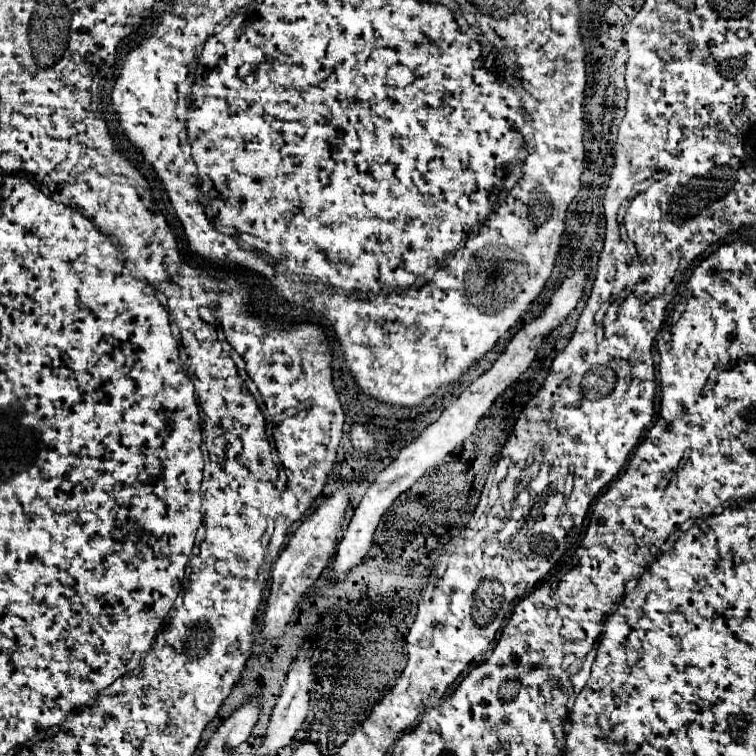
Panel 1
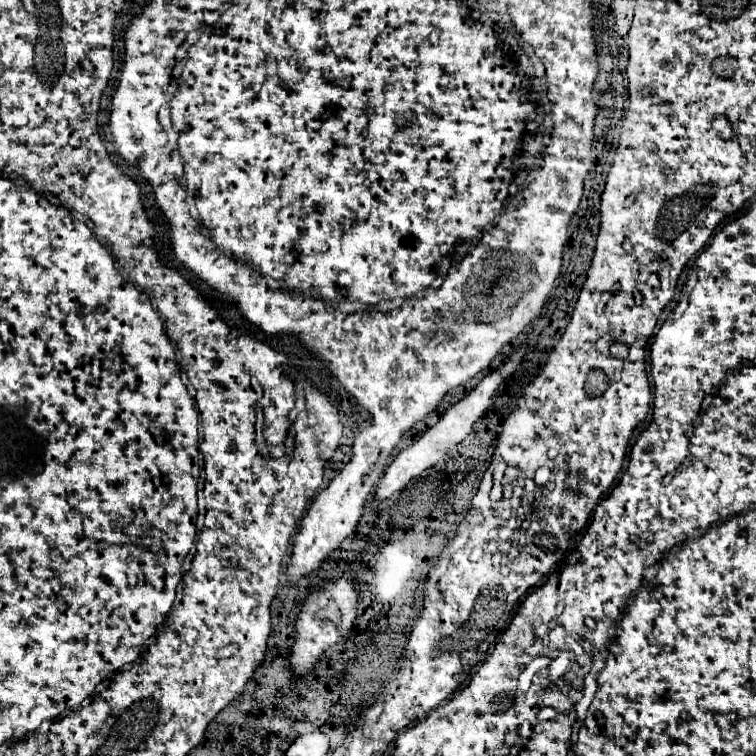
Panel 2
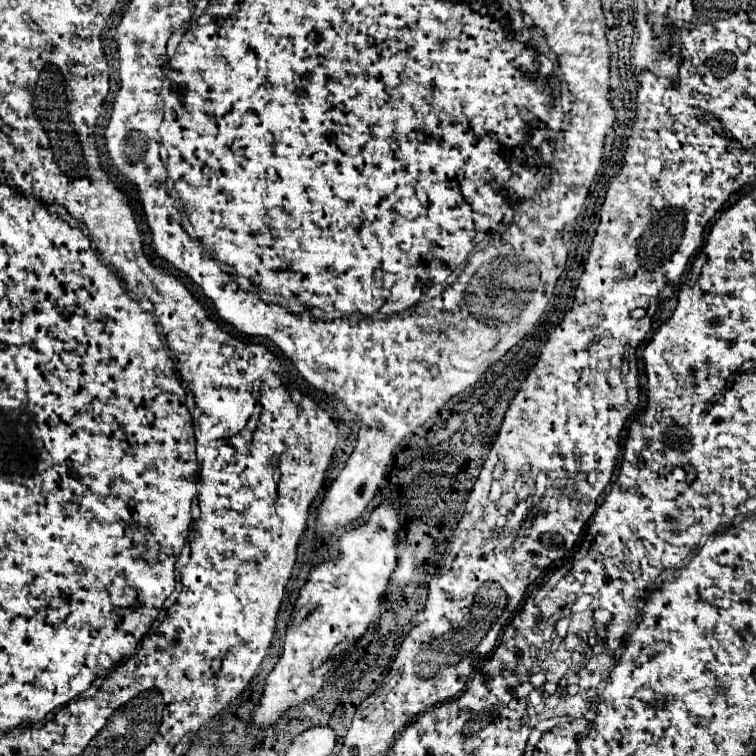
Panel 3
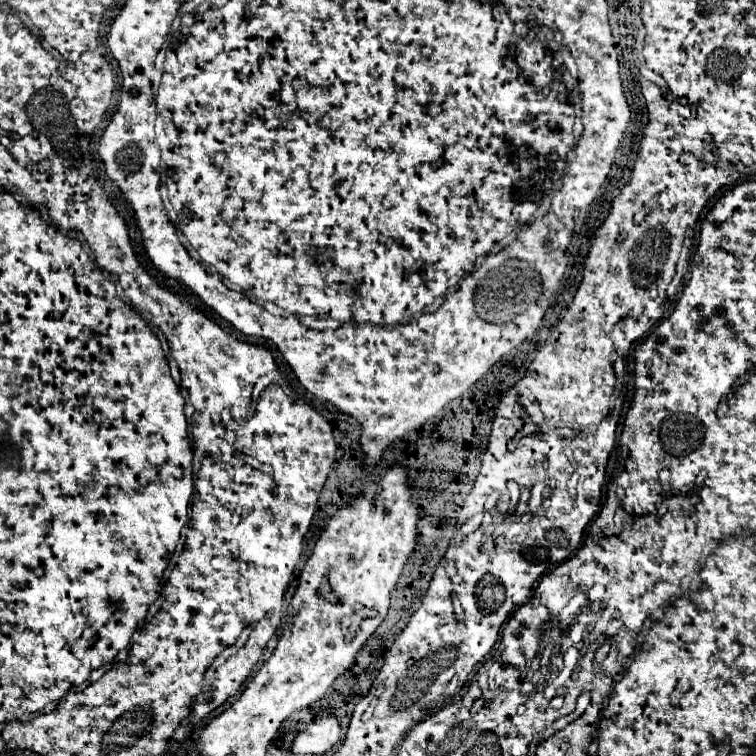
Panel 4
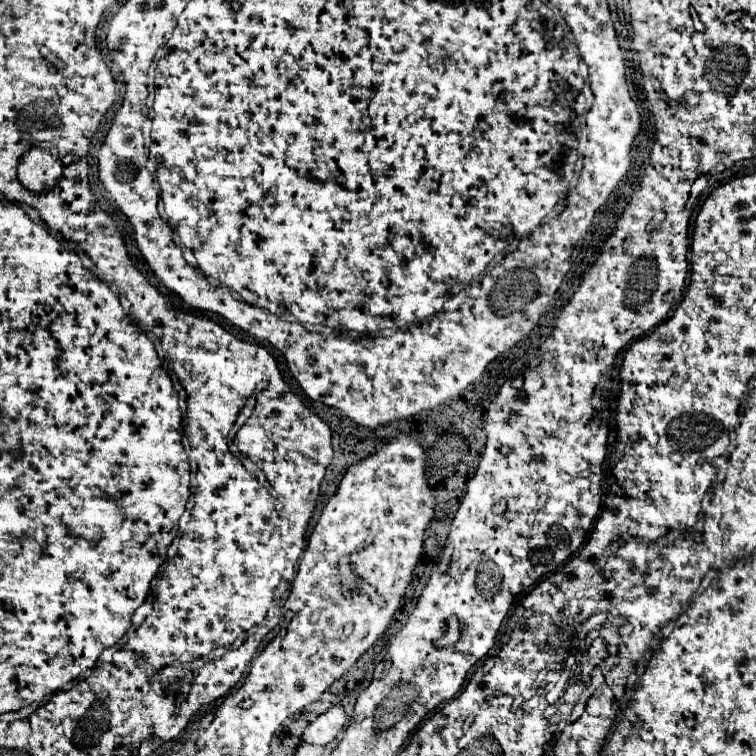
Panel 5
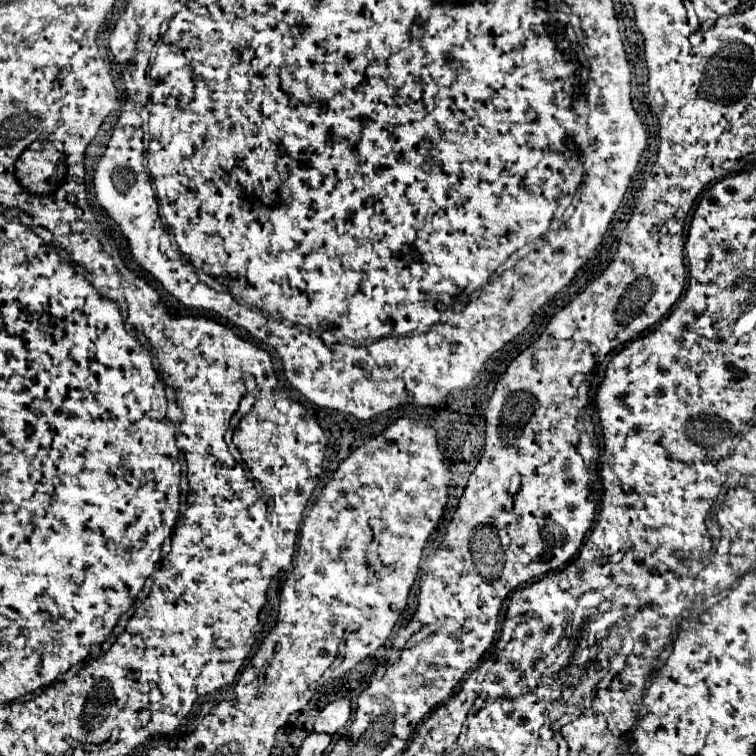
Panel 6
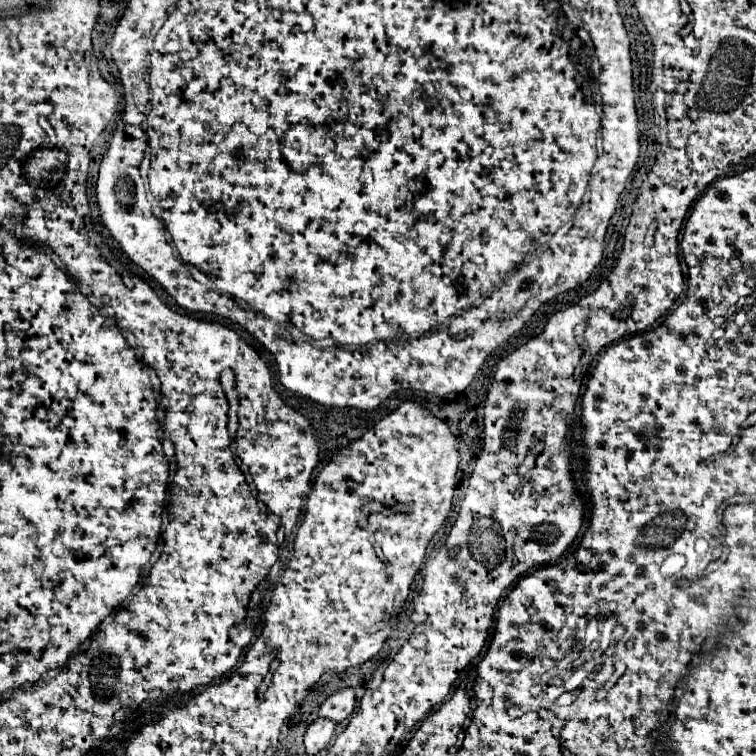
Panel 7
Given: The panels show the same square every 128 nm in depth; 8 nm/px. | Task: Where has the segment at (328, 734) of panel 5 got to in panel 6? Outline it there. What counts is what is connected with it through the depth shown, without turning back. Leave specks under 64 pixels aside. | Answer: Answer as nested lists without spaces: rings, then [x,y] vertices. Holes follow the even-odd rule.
[[[338,698],[338,700],[334,700],[322,708],[322,712],[318,714],[318,718],[314,722],[314,730],[326,732],[326,734],[336,734],[350,720],[350,712],[352,712],[350,700]]]

